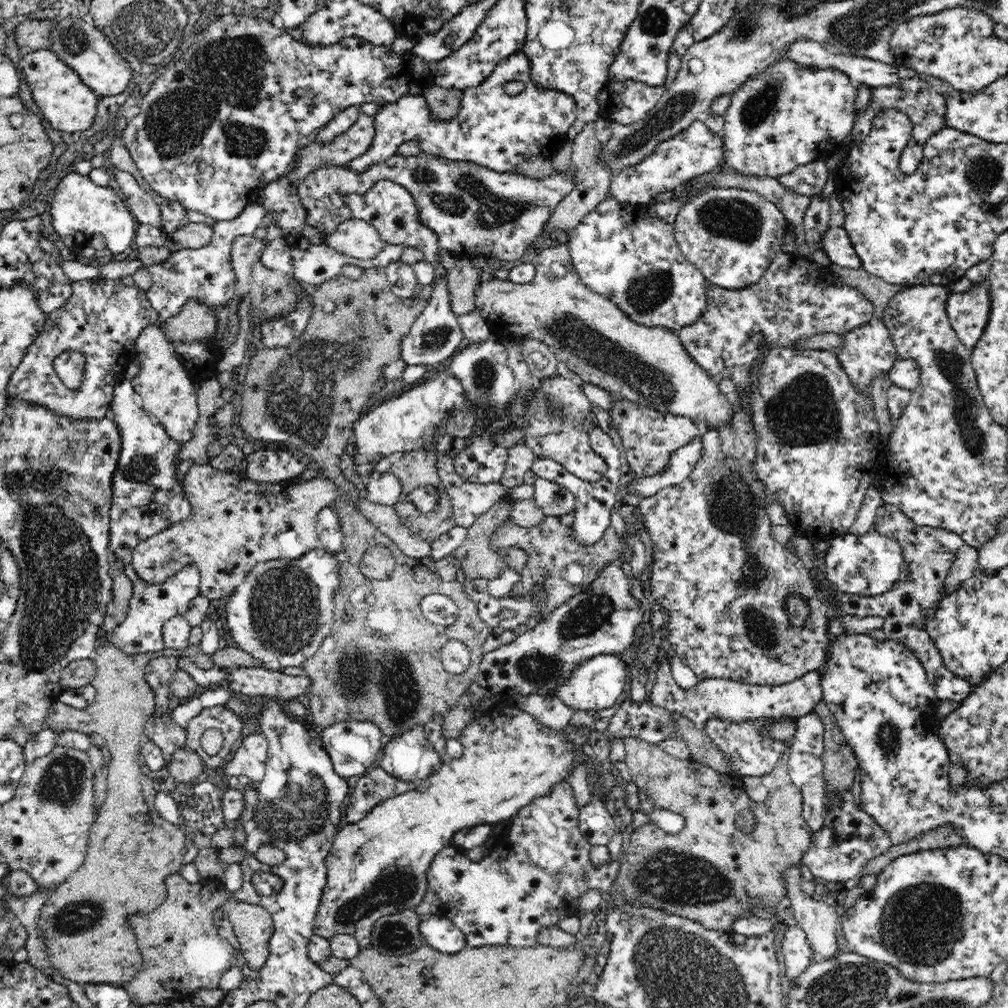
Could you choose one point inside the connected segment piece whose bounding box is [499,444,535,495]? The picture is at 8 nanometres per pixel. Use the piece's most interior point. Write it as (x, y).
(521, 457)

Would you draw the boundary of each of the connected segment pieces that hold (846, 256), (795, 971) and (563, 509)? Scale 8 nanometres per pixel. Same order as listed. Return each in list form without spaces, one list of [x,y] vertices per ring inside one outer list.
[[[829,226],[822,238],[822,247],[831,262],[846,268],[861,268],[861,262],[852,246],[848,233],[843,227]]]
[[[790,926],[784,933],[782,950],[786,967],[786,978],[792,983],[796,981],[816,956],[808,946],[806,933],[798,926]]]
[[[535,477],[533,501],[544,516],[562,516],[572,513],[576,498],[565,486]]]

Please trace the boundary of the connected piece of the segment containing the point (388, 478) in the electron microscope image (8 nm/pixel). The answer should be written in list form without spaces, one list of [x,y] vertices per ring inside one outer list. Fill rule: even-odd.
[[[390,470],[385,473],[375,471],[364,479],[366,487],[365,499],[376,505],[394,507],[402,496],[402,485],[398,477]]]

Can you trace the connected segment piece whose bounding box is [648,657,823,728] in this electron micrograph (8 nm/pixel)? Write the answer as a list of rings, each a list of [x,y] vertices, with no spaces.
[[[669,657],[660,663],[653,673],[653,687],[648,693],[648,699],[656,706],[661,706],[670,712],[680,712],[682,716],[689,718],[700,728],[703,728],[705,722],[712,717],[734,723],[765,720],[765,718],[797,718],[812,712],[812,708],[823,700],[822,685],[820,685],[821,674],[818,671],[807,672],[792,682],[778,686],[752,685],[724,678],[705,678],[699,680],[695,686],[691,687],[691,690],[687,691],[674,681]]]

